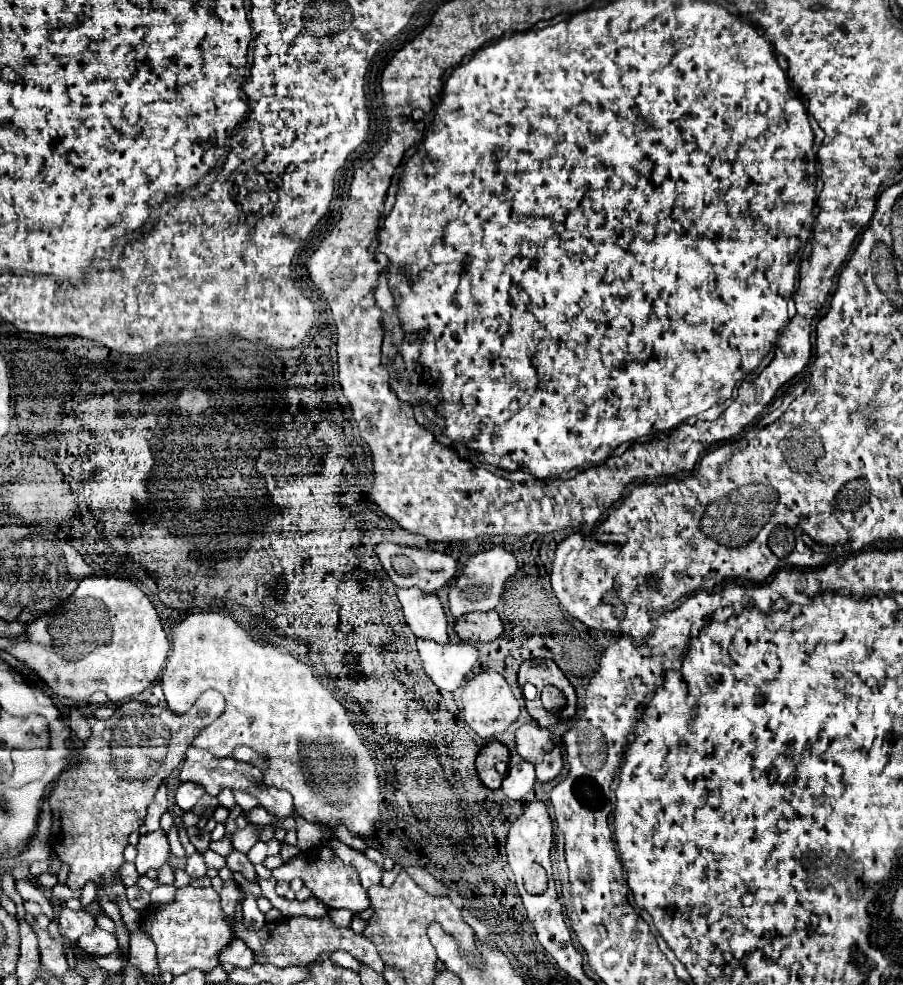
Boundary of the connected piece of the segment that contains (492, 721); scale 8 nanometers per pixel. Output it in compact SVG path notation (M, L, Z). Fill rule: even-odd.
M483 671L475 675L463 689L463 713L465 713L465 723L483 739L495 739L501 735L511 723L517 721L519 717L519 701L515 699L507 679L495 671Z

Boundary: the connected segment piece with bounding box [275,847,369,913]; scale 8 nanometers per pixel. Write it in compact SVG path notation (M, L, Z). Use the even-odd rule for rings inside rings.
M313 847L309 851L301 851L297 857L293 857L291 861L287 861L275 869L275 879L287 881L287 883L291 883L293 879L301 879L305 883L305 887L309 887L313 891L313 895L327 909L349 909L351 913L361 913L369 907L367 891L361 887L359 873L355 871L355 867L345 865L335 855L335 851L327 851L325 847Z

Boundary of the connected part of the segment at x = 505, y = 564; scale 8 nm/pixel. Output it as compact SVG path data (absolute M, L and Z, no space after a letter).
M493 547L471 557L467 565L461 569L461 575L457 577L455 585L449 589L449 611L453 613L453 617L461 617L473 611L487 613L495 609L501 603L501 593L507 579L513 577L515 571L517 571L517 559L503 547Z

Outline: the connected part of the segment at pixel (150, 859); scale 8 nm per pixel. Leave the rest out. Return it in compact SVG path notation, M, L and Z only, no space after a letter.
M163 829L141 835L137 843L137 859L135 867L141 875L145 875L149 869L159 869L169 861L169 841Z

